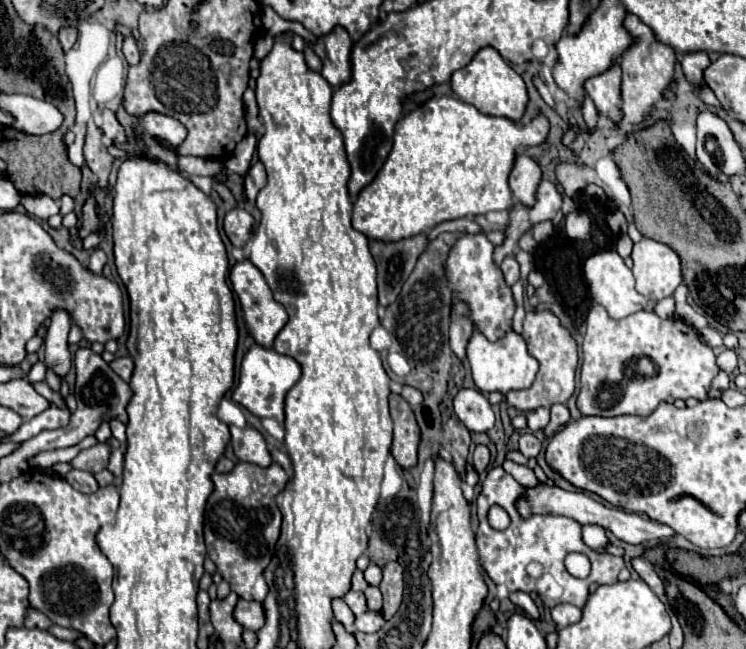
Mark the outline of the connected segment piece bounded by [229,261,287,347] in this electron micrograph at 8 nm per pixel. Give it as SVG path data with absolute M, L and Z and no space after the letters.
M241 261L237 263L233 269L231 269L231 283L233 283L233 289L241 301L241 307L243 307L243 317L245 317L245 323L247 323L247 329L249 333L255 337L255 341L263 347L271 347L273 345L273 339L275 335L283 329L283 325L287 323L287 313L285 309L273 299L267 283L265 283L265 277L261 275L261 271L257 271L257 267L253 267L251 261Z

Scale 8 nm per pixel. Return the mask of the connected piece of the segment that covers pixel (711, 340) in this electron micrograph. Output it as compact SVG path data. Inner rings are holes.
M711 327L701 329L699 335L701 335L701 339L703 339L709 347L719 347L719 345L723 345L723 337L721 337L715 329L711 329Z

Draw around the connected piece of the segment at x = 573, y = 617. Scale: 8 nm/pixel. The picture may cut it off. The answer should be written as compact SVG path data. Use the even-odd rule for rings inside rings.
M559 603L557 607L551 609L551 617L553 617L555 625L561 629L571 623L577 623L577 619L581 619L581 609L571 603Z

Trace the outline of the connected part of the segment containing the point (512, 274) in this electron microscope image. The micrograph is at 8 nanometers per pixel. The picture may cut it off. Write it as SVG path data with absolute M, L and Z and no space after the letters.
M505 257L503 263L501 263L501 271L503 271L503 277L505 277L505 283L507 287L511 287L513 283L519 281L519 265L515 261L515 257Z

